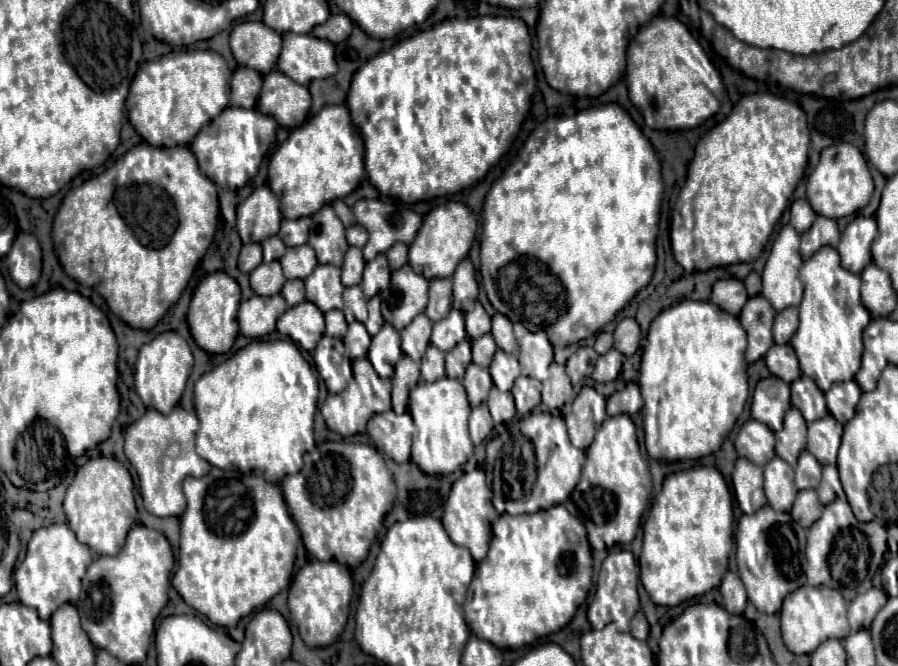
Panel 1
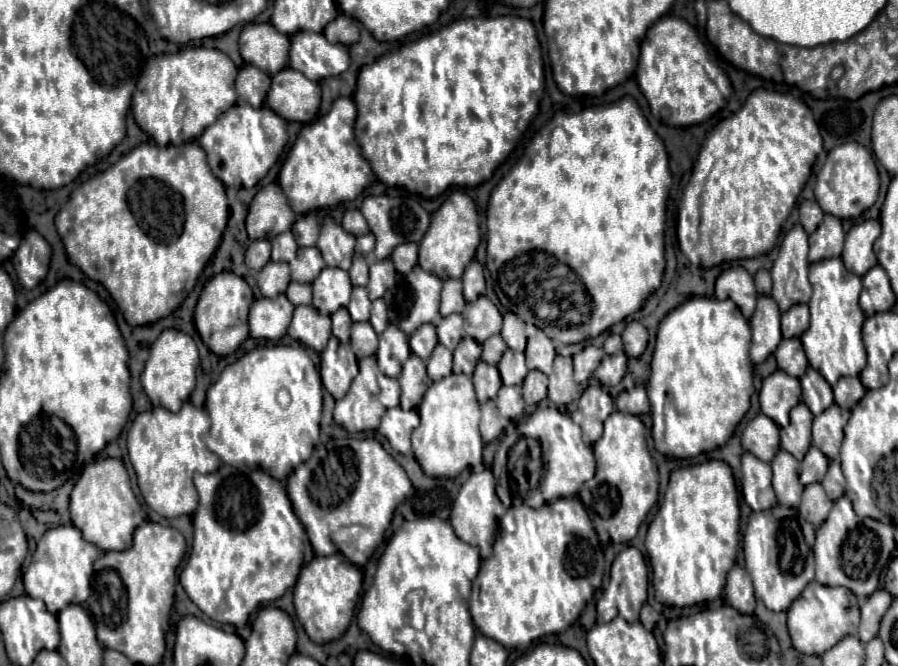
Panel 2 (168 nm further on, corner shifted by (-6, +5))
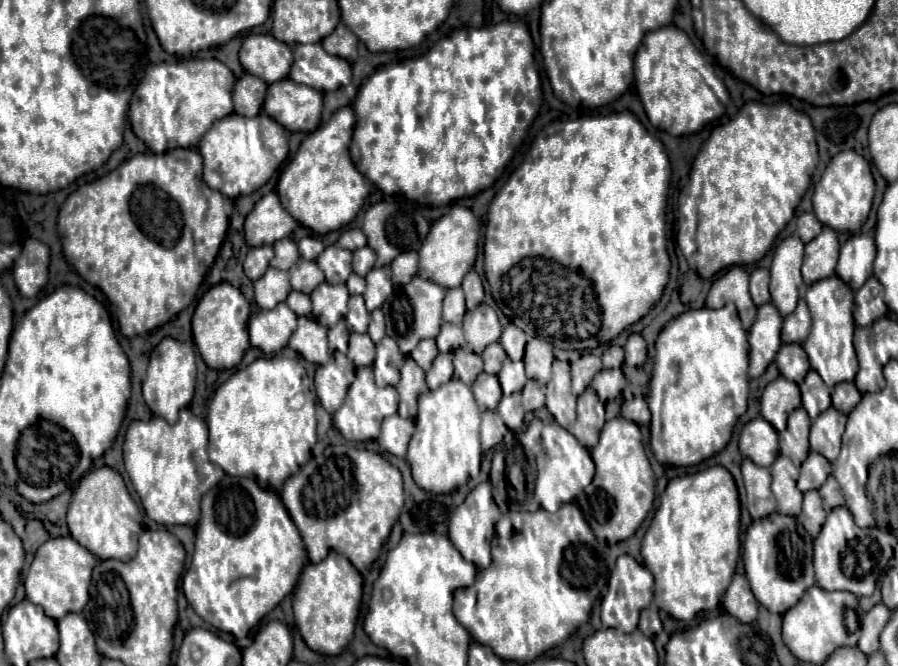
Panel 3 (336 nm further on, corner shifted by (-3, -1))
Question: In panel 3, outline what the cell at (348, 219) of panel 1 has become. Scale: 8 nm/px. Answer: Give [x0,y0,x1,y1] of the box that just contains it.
[336,228,366,250]

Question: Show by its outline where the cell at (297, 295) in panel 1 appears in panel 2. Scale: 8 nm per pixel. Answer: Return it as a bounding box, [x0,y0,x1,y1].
[287,282,311,306]

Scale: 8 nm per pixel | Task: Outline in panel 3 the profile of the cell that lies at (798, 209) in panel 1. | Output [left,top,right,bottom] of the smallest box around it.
[798,212,822,244]

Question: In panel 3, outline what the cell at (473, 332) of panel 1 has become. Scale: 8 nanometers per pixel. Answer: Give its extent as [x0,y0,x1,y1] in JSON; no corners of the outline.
[464,304,502,354]

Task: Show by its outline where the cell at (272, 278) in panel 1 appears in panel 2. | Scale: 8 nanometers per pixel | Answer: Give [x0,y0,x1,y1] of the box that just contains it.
[257,262,291,298]

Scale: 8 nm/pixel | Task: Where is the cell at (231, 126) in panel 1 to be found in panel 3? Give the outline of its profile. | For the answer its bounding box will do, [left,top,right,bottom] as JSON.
[198,114,289,198]

